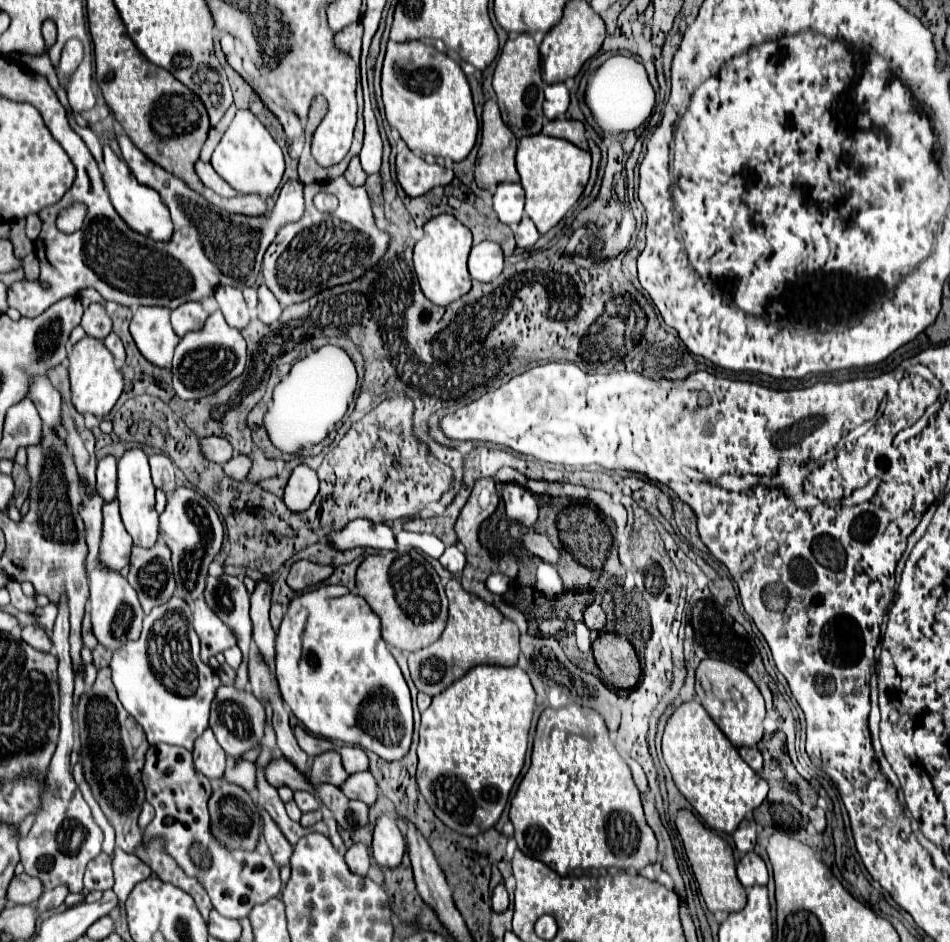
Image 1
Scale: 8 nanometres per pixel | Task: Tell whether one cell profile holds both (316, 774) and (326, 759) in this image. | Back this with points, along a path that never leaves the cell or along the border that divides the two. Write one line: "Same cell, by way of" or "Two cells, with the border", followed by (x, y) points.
Same cell, by way of (322, 767)

